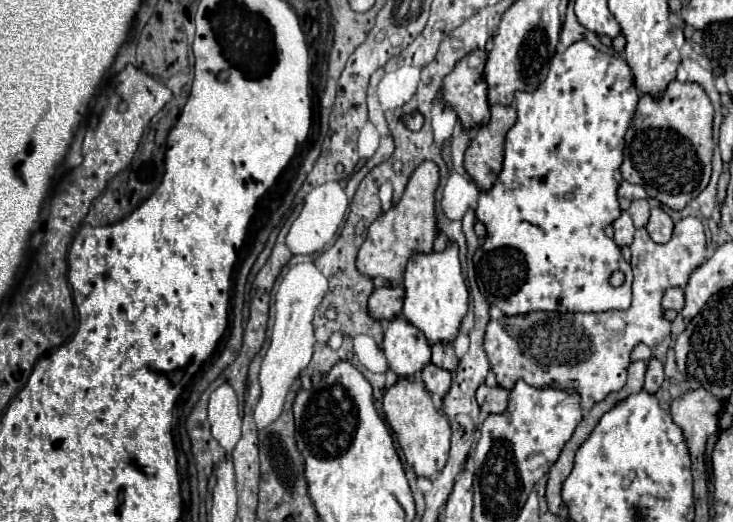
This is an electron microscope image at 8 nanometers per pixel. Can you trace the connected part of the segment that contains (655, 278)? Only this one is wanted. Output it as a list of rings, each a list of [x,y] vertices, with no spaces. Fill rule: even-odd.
[[[698,217],[680,219],[680,221],[674,223],[672,239],[664,244],[657,244],[652,241],[645,227],[638,228],[634,234],[634,241],[630,243],[630,251],[632,251],[632,261],[630,261],[630,265],[632,265],[632,271],[634,271],[634,283],[632,283],[632,305],[630,305],[626,311],[564,313],[564,315],[562,315],[562,313],[544,313],[544,311],[540,311],[540,313],[530,313],[530,315],[526,315],[526,317],[500,317],[498,321],[490,321],[490,323],[488,323],[488,327],[486,327],[486,339],[484,339],[484,349],[486,349],[486,353],[488,353],[492,371],[496,373],[498,385],[502,385],[504,389],[512,389],[518,379],[524,379],[526,383],[530,383],[530,385],[534,385],[534,387],[556,385],[556,387],[566,389],[566,391],[578,391],[580,397],[582,397],[582,409],[584,409],[584,411],[592,409],[592,405],[598,403],[598,401],[602,401],[610,391],[620,391],[620,389],[624,387],[624,383],[626,383],[626,367],[630,365],[630,351],[632,351],[632,347],[634,347],[636,343],[644,343],[644,345],[648,345],[648,347],[656,347],[660,341],[664,341],[664,339],[670,335],[670,321],[662,319],[662,305],[660,305],[662,293],[664,293],[664,289],[668,289],[668,287],[684,287],[686,281],[688,281],[688,275],[706,261],[706,235],[704,235],[704,225],[702,225],[702,221],[700,221]]]

